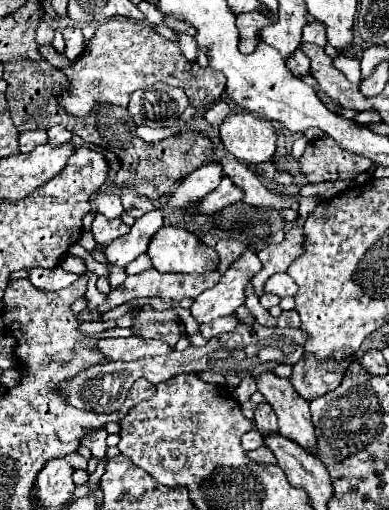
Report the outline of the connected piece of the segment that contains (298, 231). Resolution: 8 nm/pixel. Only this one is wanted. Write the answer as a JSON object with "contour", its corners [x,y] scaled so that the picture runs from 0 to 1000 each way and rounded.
{"contour":[[[748,447],[733,459],[733,471],[712,482],[681,482],[661,502],[676,514],[676,525],[656,537],[650,545],[650,561],[656,573],[671,580],[676,576],[676,553],[712,537],[712,533],[733,533],[753,510],[769,506],[769,498],[779,498],[779,475],[784,475],[784,459],[779,447]]]}

